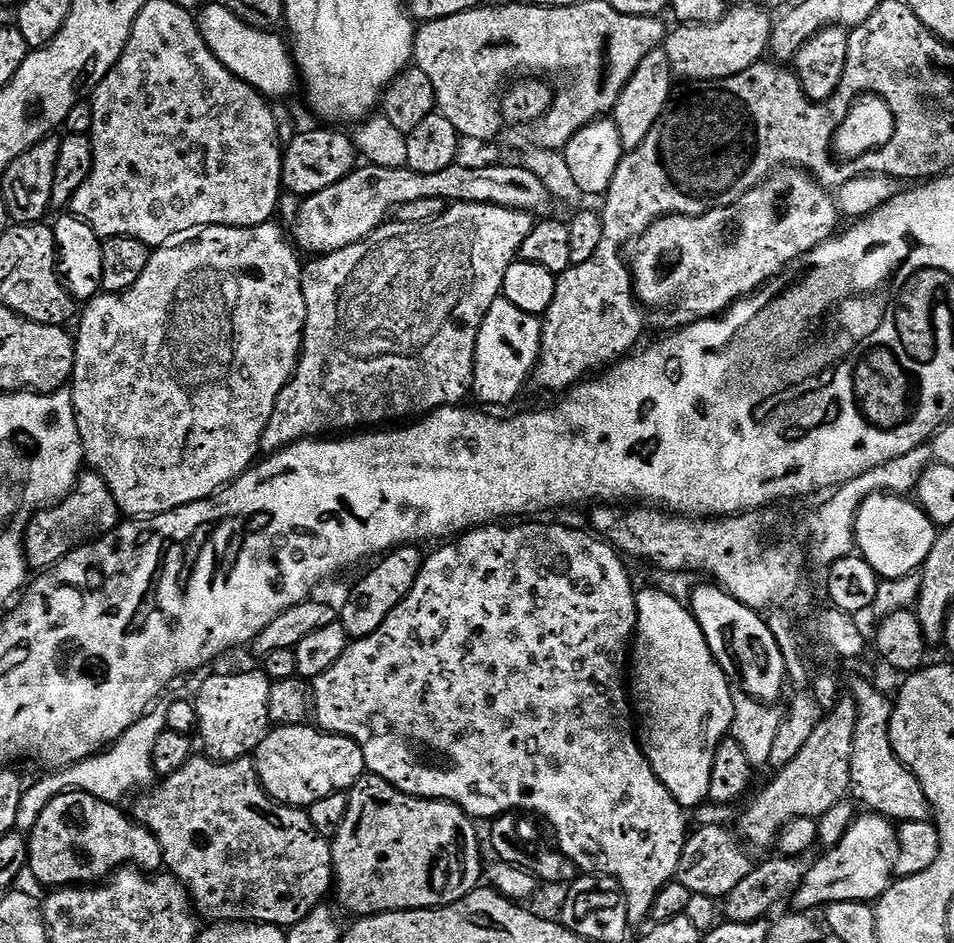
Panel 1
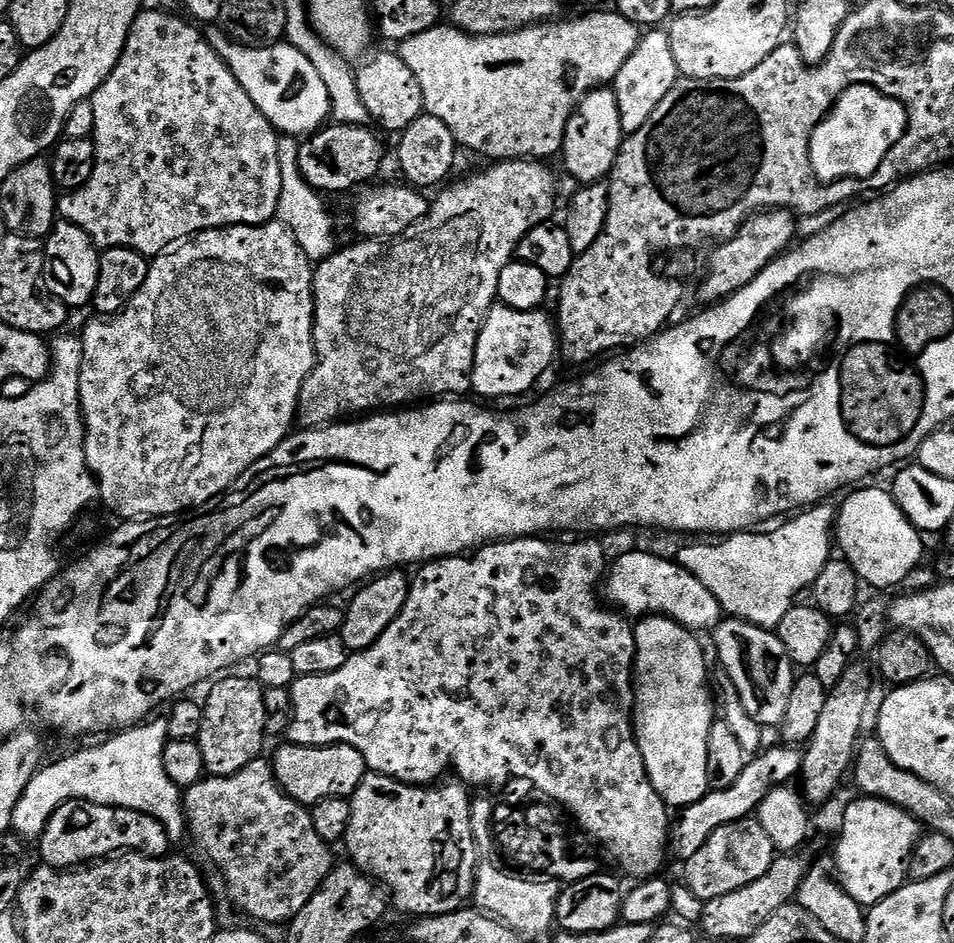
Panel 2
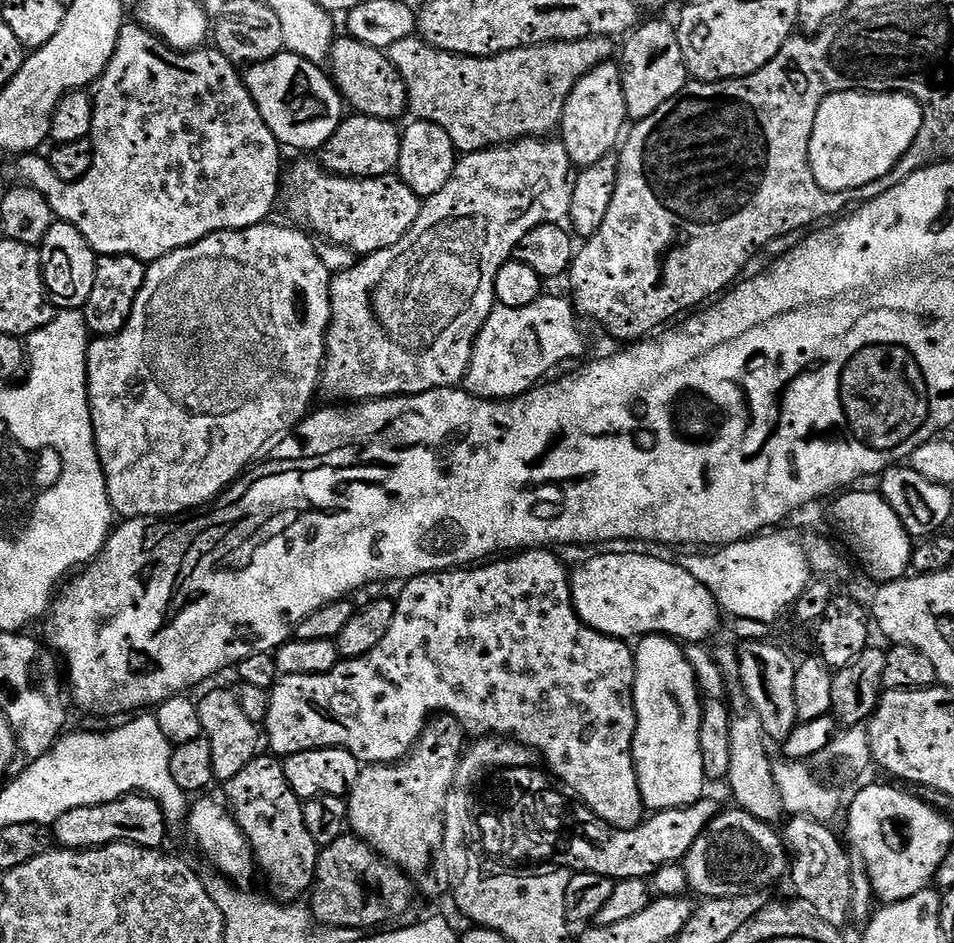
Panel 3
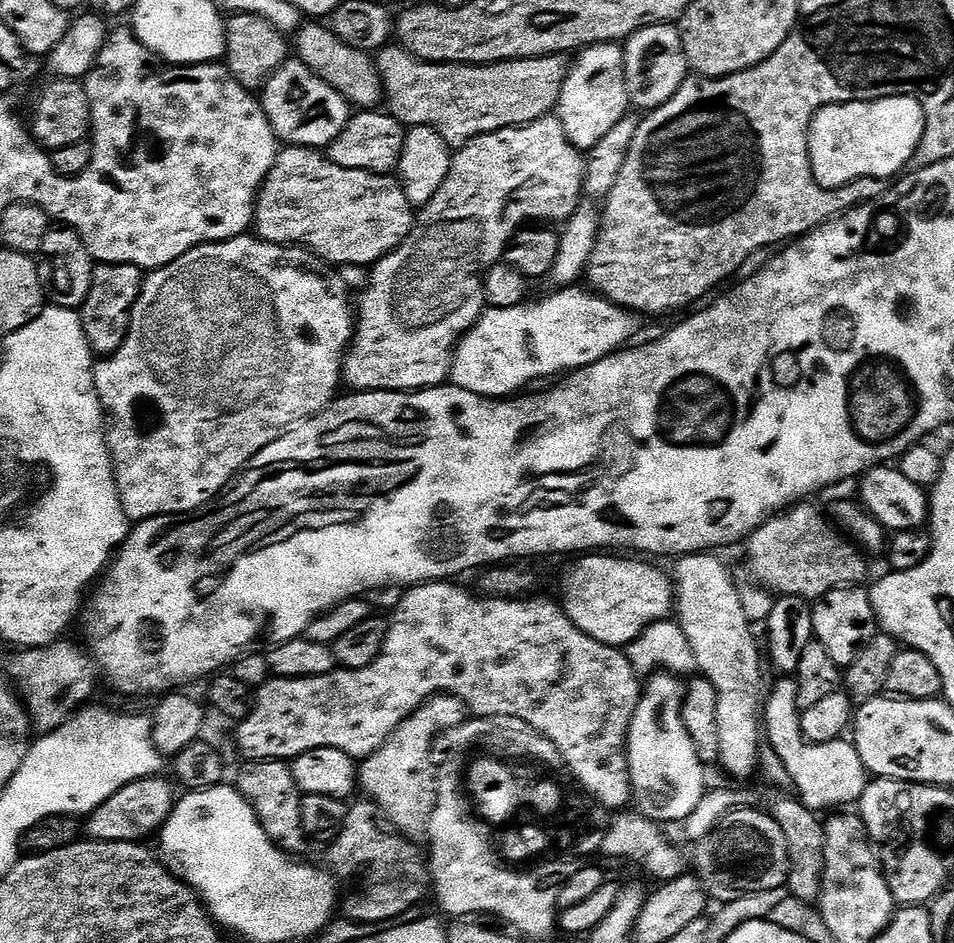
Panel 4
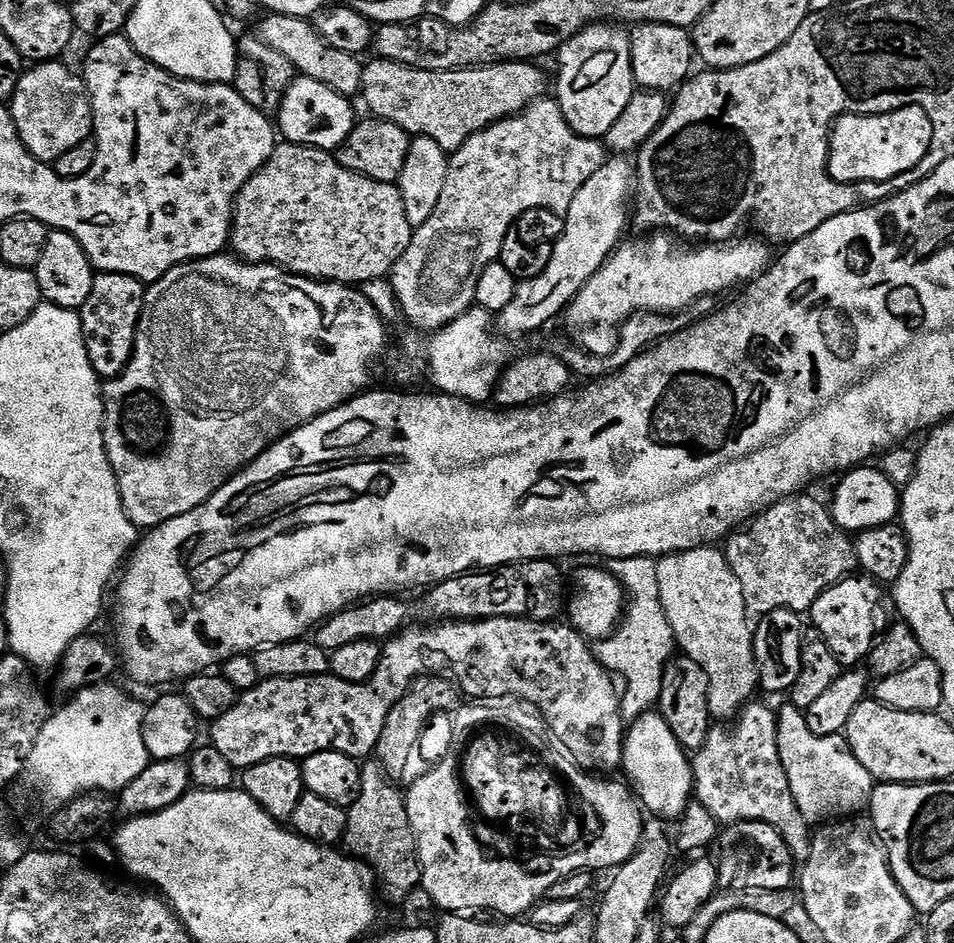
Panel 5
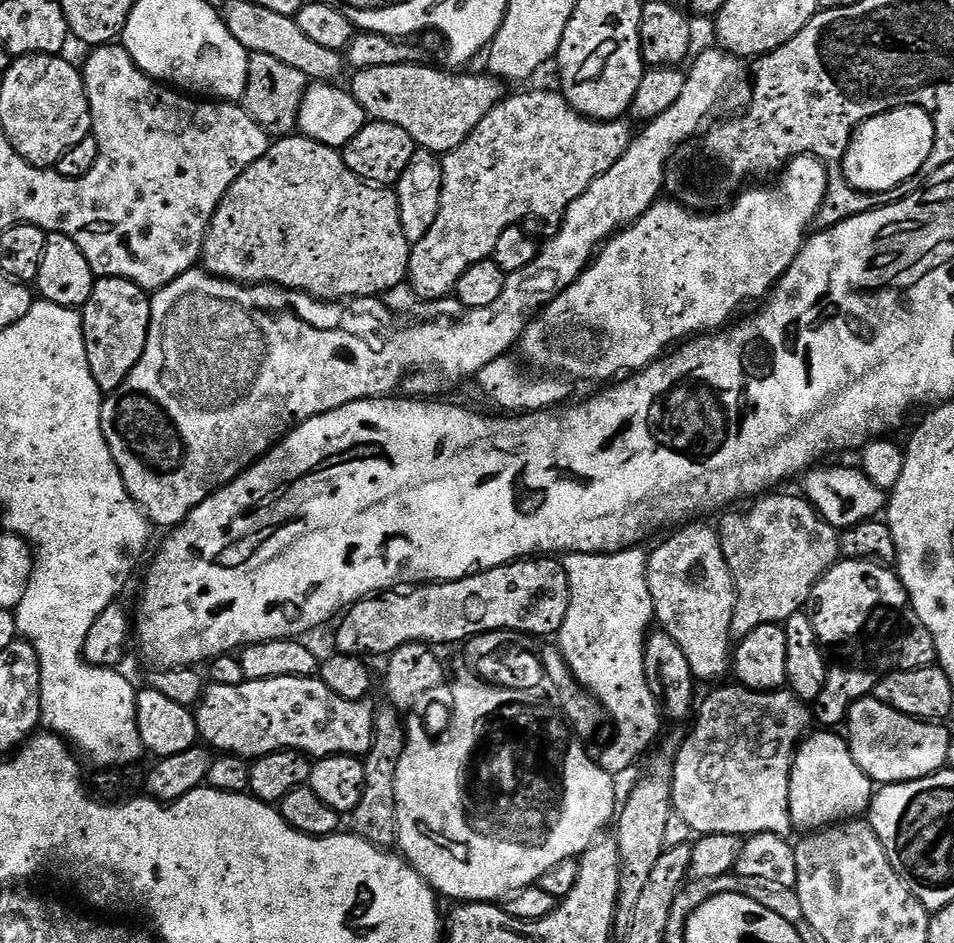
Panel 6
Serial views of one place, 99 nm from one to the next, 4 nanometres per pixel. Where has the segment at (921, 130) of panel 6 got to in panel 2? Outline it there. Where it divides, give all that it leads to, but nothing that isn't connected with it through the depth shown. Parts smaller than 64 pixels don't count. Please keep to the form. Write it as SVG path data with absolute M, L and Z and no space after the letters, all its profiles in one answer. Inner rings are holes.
M865 84L848 87L811 136L810 158L815 175L825 184L840 179L866 178L877 172L886 154L908 128L908 112L899 100Z

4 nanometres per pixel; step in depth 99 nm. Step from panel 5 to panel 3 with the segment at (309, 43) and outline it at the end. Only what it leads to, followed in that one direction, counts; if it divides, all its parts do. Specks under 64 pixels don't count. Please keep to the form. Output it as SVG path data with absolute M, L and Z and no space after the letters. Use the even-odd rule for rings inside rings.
M347 34L337 35L332 43L330 76L343 97L343 103L349 109L352 107L353 113L396 122L400 115L408 112L408 91L387 51L366 46Z

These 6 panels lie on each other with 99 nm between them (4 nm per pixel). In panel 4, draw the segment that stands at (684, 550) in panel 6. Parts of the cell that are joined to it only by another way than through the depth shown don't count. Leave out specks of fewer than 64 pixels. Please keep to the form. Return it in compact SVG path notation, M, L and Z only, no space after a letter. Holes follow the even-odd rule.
M693 554L690 556L681 556L675 561L676 574L674 573L675 587L675 607L674 616L678 621L682 634L686 638L686 642L690 642L690 650L694 650L694 658L699 675L703 679L708 680L714 686L714 690L718 694L718 746L720 747L719 767L724 767L732 776L748 776L752 771L756 772L760 763L760 746L762 743L762 692L760 696L760 687L763 686L764 680L760 677L760 656L762 660L762 648L756 645L756 640L752 637L753 625L746 618L746 610L742 606L742 598L740 597L741 589L736 588L736 584L732 581L732 576L728 573L728 568L719 560L716 554Z

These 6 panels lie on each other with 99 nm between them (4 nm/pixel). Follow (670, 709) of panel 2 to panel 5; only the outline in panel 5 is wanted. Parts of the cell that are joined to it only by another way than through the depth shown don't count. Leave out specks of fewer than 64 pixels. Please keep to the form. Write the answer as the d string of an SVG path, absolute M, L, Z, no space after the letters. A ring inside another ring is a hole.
M659 711L645 712L637 720L631 721L624 738L622 772L628 775L626 780L635 799L649 813L652 811L656 816L680 818L693 799L692 765L689 753L684 751L678 738L674 738L674 730L666 726L664 717Z

